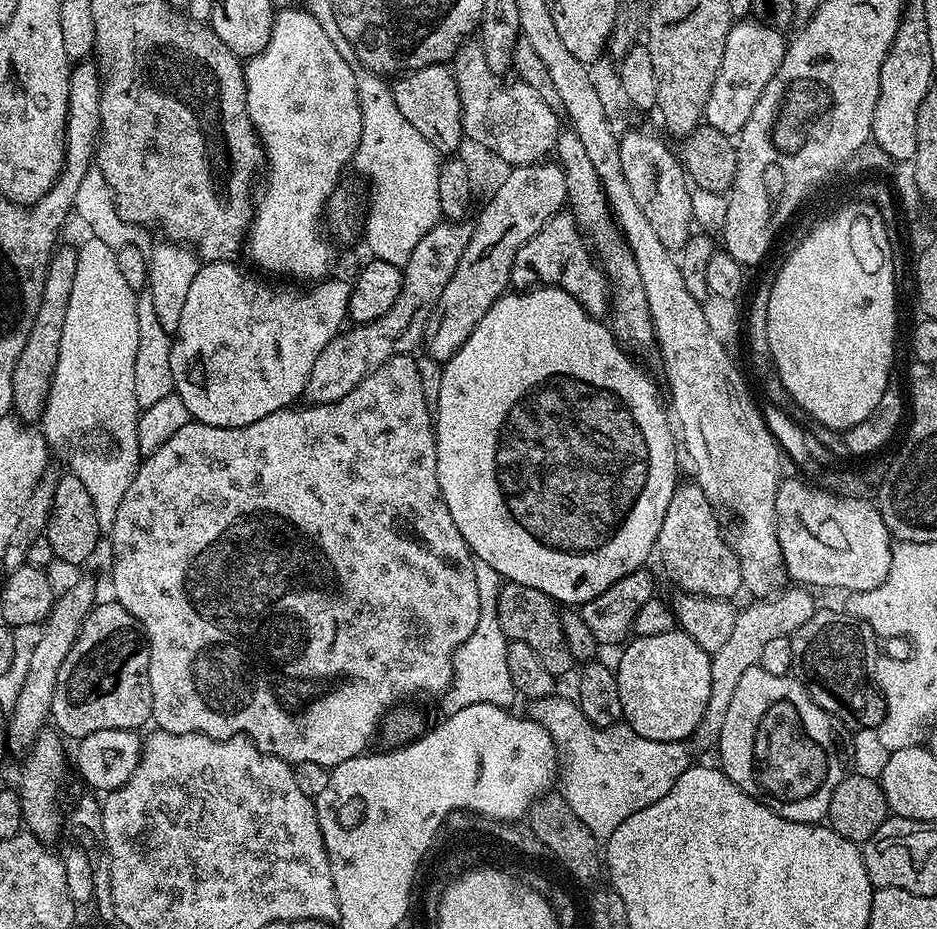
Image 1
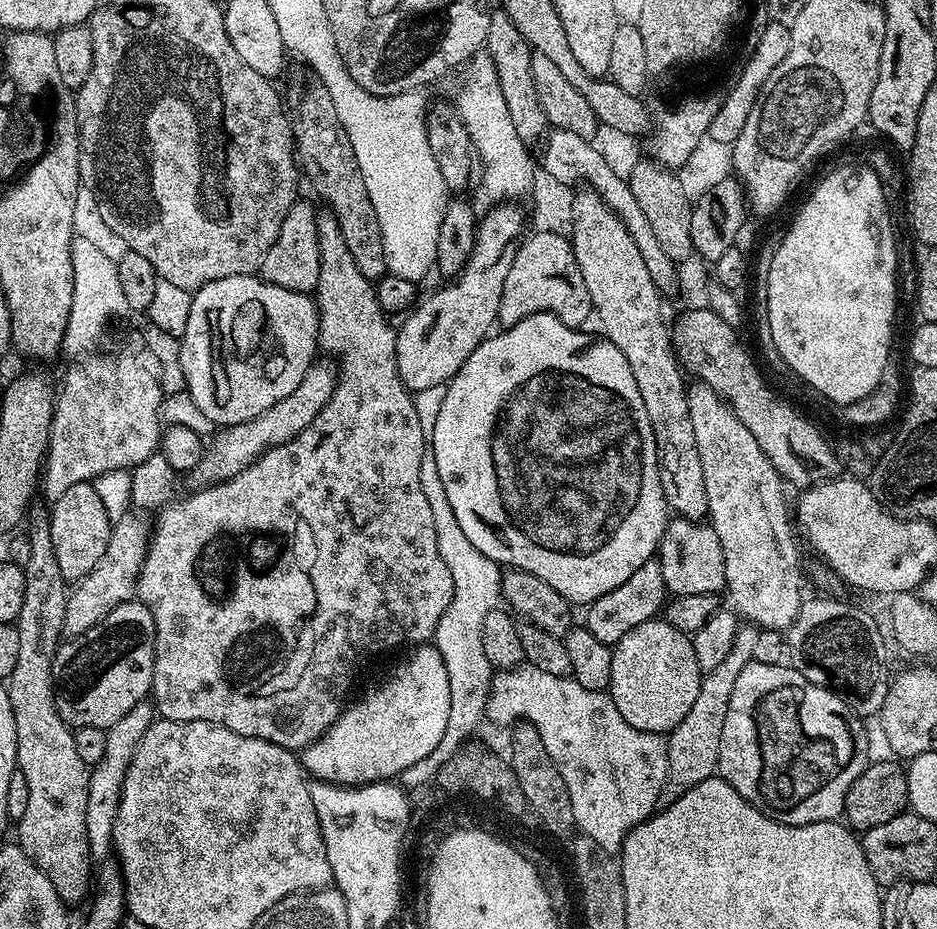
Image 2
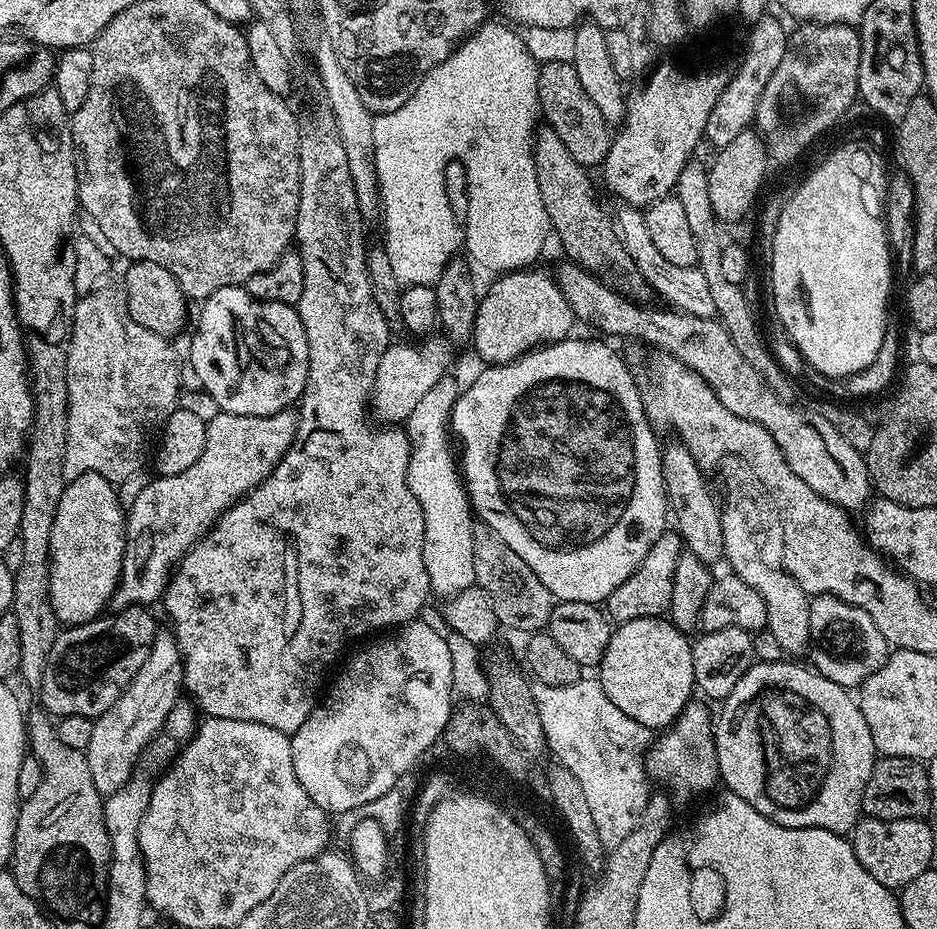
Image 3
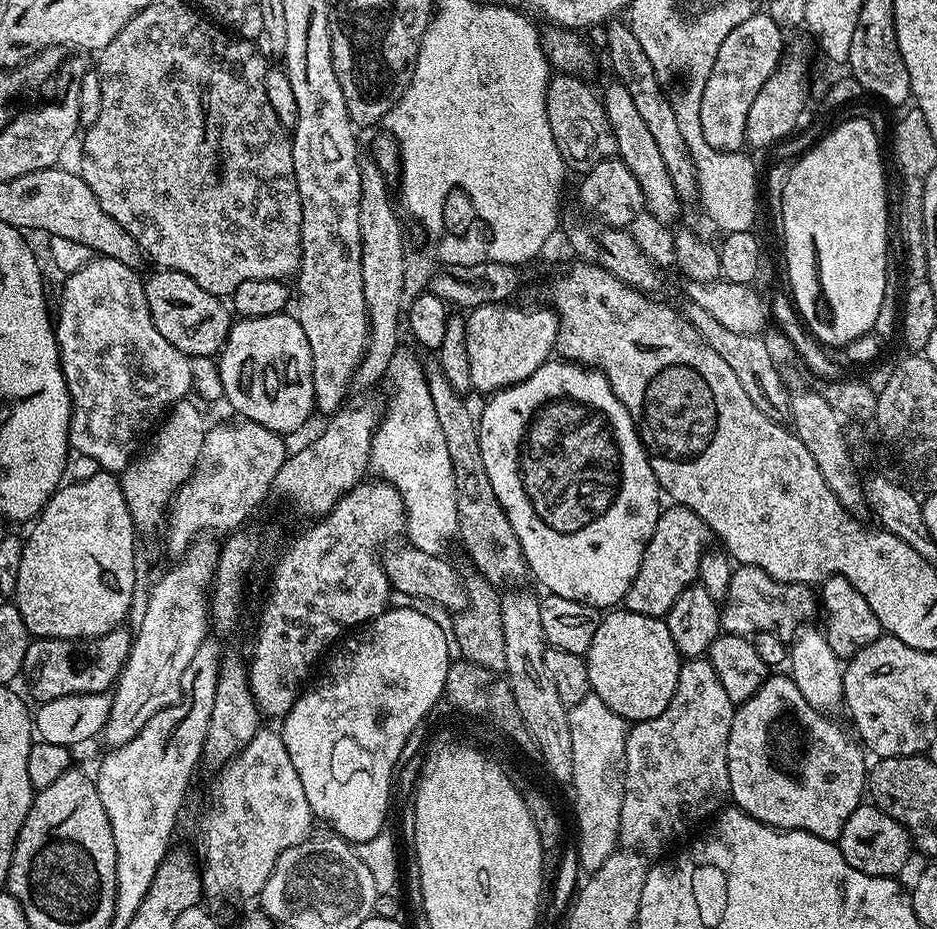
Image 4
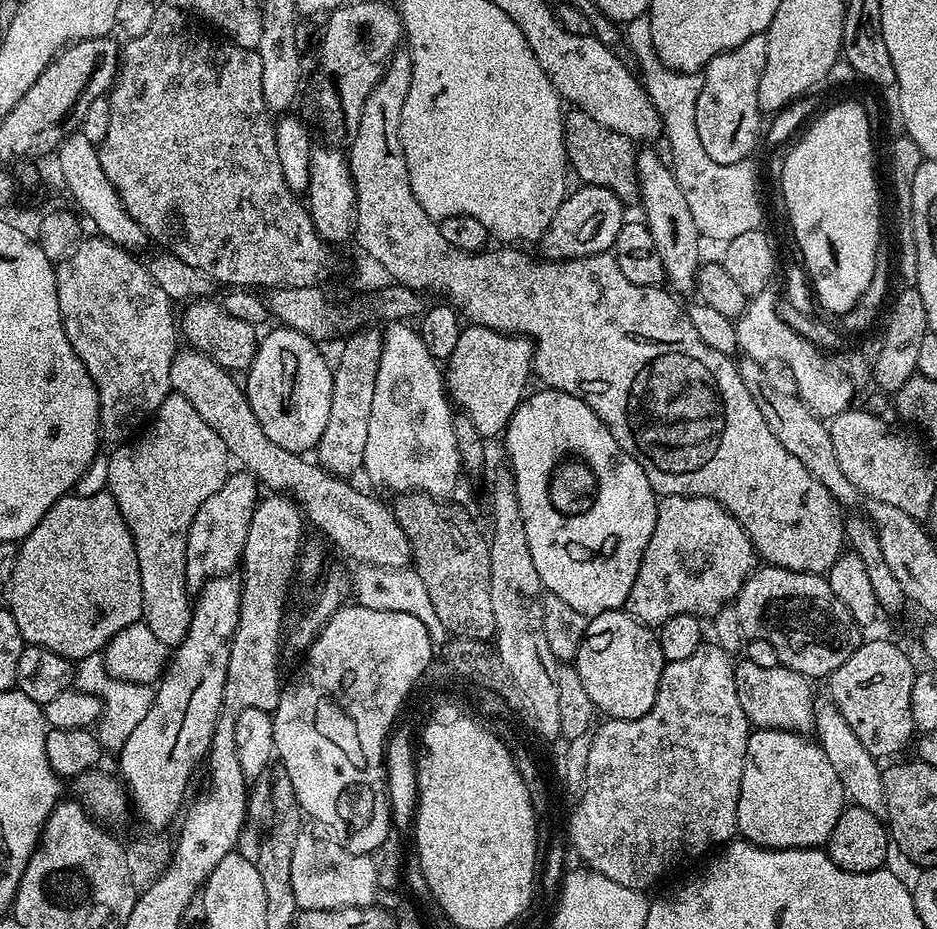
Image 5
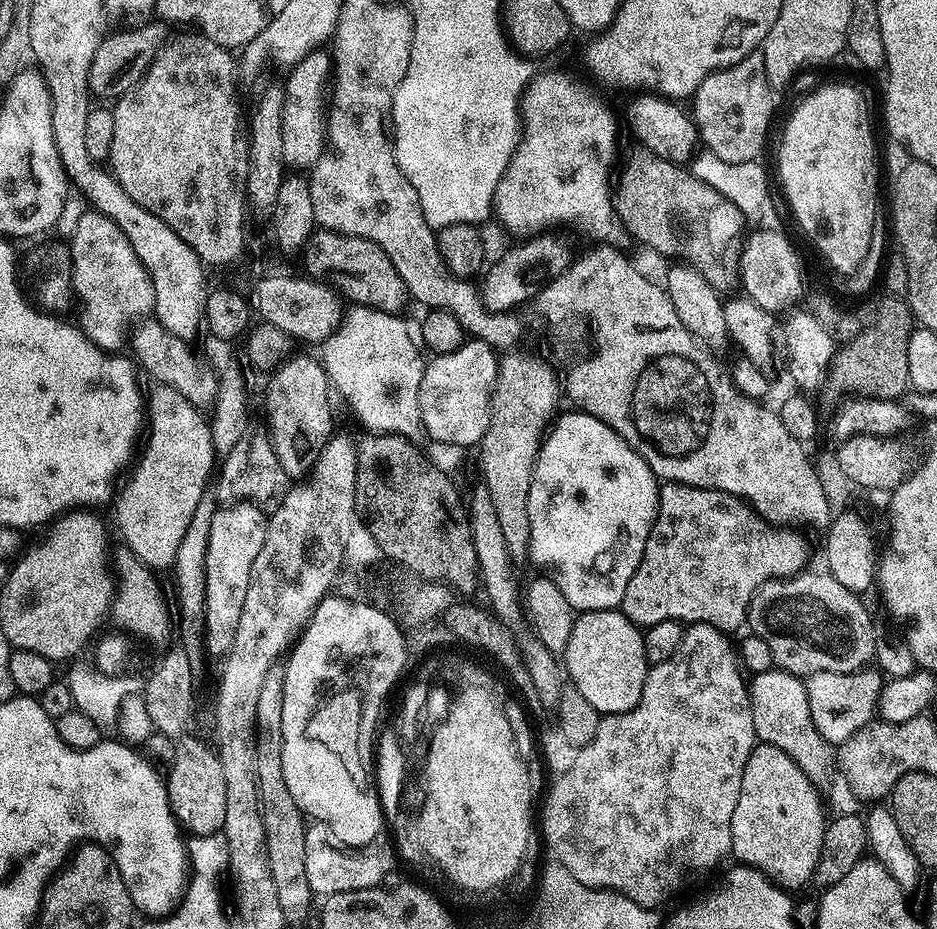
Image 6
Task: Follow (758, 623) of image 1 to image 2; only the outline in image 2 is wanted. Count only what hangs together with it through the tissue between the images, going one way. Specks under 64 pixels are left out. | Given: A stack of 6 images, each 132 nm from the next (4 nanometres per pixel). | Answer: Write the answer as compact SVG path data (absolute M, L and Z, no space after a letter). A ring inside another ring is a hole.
M741 626L736 631L734 646L730 646L730 654L716 669L703 673L700 678L698 698L694 698L694 706L686 713L686 718L678 722L671 732L667 733L668 741L668 777L662 786L660 804L673 804L686 790L698 786L706 778L717 775L720 763L718 750L722 746L722 722L726 722L726 710L730 710L730 694L734 691L734 682L738 674L752 663L754 646L758 642L760 628Z

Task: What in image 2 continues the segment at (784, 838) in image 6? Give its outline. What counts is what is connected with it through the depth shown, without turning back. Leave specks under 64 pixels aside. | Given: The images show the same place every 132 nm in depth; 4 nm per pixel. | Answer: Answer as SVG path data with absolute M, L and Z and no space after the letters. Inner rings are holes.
M753 660L738 674L738 679L734 682L734 691L730 694L730 710L726 710L726 722L722 722L722 746L718 750L718 762L720 767L718 775L746 802L750 802L763 816L769 816L771 820L777 820L783 824L817 824L827 820L839 821L844 815L844 803L846 794L850 786L854 786L854 778L862 774L870 763L868 756L868 732L864 729L865 721L852 711L852 705L845 697L831 692L829 688L818 686L806 678L797 668L789 666L787 663L766 666L762 662Z

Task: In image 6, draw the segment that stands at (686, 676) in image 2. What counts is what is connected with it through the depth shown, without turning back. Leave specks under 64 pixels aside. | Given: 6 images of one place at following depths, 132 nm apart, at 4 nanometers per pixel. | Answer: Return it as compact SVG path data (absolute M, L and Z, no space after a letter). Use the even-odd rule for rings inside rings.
M607 608L597 612L579 613L574 622L574 630L570 630L570 642L566 642L566 650L562 653L562 667L567 679L586 697L586 702L594 706L594 710L610 716L629 712L642 698L642 686L650 667L646 658L644 632L619 610Z

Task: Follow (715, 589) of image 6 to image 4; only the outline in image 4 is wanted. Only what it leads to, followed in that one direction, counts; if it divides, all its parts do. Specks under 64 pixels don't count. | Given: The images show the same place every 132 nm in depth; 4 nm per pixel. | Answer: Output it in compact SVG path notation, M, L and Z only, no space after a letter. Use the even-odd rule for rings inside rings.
M668 506L663 509L654 526L654 534L644 545L642 562L630 590L626 590L622 604L627 611L647 616L667 616L670 606L690 585L700 579L700 563L709 547L710 533L706 522L698 518L689 508Z

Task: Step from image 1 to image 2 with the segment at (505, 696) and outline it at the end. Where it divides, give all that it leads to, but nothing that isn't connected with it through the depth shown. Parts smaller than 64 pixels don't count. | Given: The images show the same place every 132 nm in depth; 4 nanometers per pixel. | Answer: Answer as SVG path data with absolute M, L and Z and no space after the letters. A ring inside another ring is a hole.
M426 450L422 454L422 490L426 493L426 502L430 502L430 510L434 513L434 532L438 534L438 554L442 554L442 562L446 562L446 570L450 570L450 578L454 578L454 594L450 598L450 606L446 606L446 614L438 620L434 643L438 654L442 654L442 662L446 662L446 678L450 678L450 718L446 718L446 734L442 734L442 742L430 750L431 756L436 756L436 760L444 760L452 748L460 751L461 747L456 744L456 740L462 744L460 739L463 736L468 740L464 732L471 737L477 731L479 724L485 723L486 702L490 694L490 686L494 669L486 658L486 650L482 650L482 634L484 633L484 623L486 614L490 610L501 607L502 597L500 595L500 577L502 575L501 565L495 564L490 558L482 554L474 546L470 546L470 538L462 534L462 526L458 526L458 518L454 518L454 509L450 507L449 500L446 499L446 489L442 487L442 477L438 474L438 466L434 466L434 454Z

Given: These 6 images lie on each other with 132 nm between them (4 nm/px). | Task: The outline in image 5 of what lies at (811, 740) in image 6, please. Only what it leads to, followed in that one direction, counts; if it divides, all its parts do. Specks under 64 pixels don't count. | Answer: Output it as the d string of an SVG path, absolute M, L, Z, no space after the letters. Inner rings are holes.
M741 659L735 665L734 686L738 686L738 702L746 710L749 725L756 728L781 728L787 732L808 734L816 722L814 695L809 677L783 666L754 666L754 662Z

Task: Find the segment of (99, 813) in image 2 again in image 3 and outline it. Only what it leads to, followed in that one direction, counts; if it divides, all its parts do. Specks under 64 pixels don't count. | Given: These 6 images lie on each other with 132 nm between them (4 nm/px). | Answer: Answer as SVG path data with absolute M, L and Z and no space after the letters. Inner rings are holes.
M168 630L157 631L150 655L142 662L142 670L134 674L130 686L126 686L114 706L92 720L90 746L83 754L90 766L90 778L94 778L94 790L98 790L101 797L114 795L132 778L144 749L164 727L164 719L181 699L183 680L184 662L180 659L176 637Z

